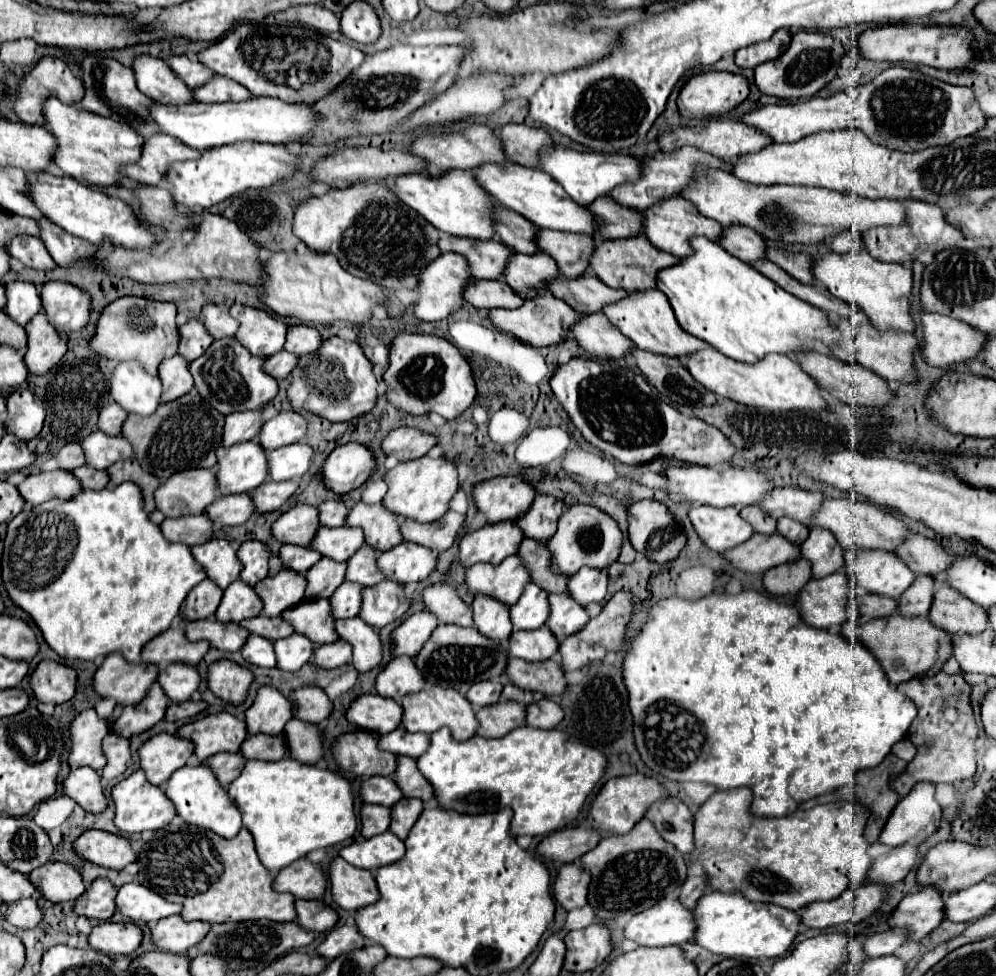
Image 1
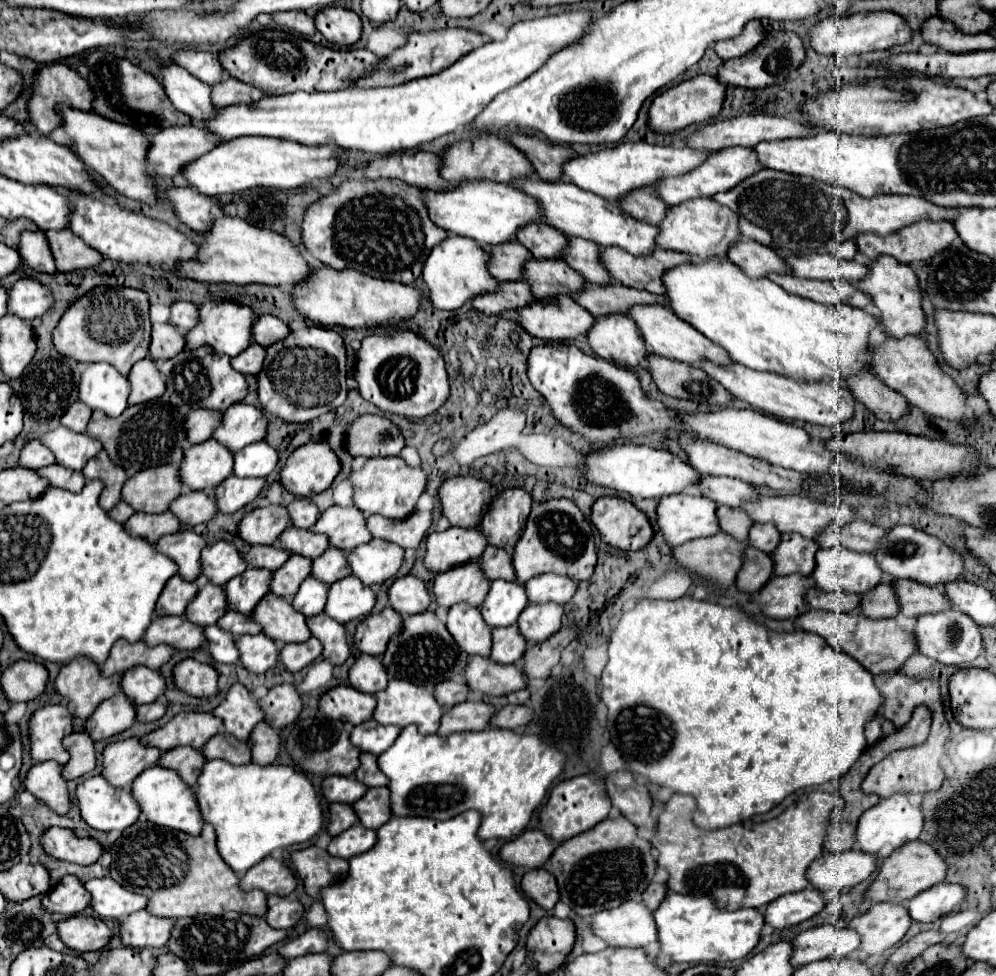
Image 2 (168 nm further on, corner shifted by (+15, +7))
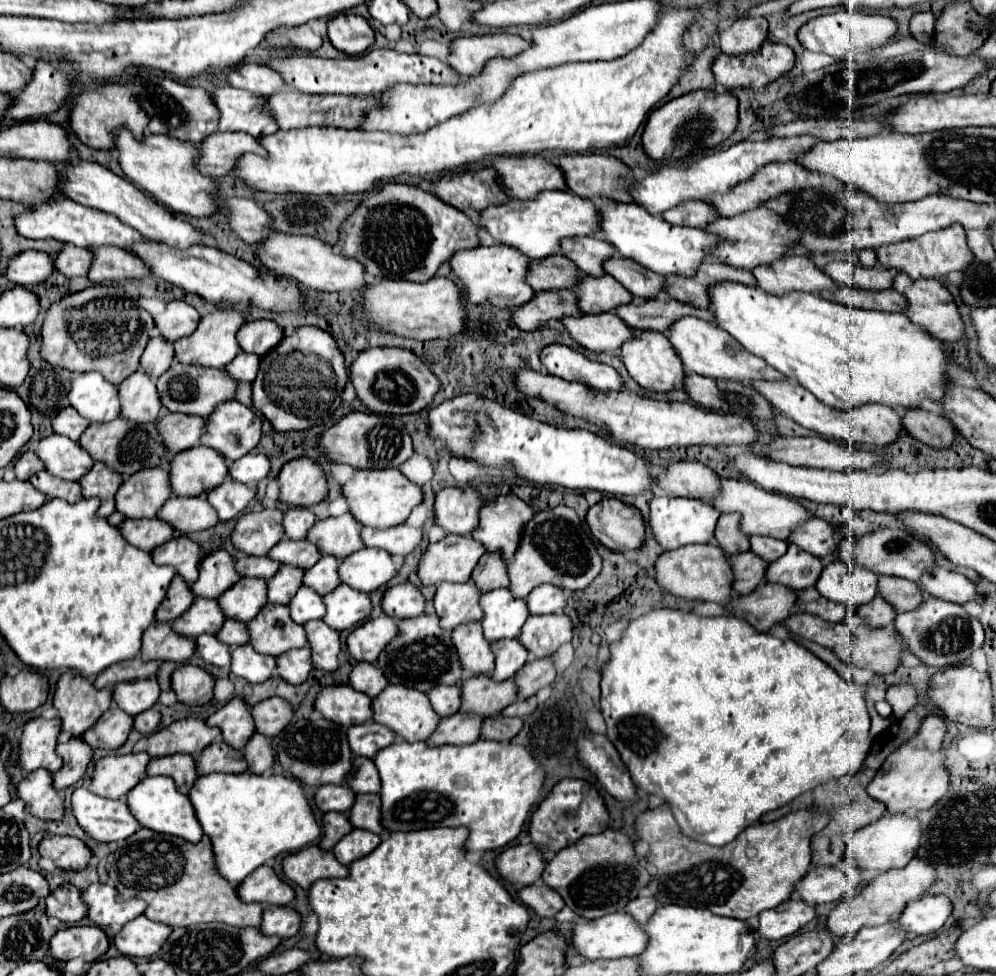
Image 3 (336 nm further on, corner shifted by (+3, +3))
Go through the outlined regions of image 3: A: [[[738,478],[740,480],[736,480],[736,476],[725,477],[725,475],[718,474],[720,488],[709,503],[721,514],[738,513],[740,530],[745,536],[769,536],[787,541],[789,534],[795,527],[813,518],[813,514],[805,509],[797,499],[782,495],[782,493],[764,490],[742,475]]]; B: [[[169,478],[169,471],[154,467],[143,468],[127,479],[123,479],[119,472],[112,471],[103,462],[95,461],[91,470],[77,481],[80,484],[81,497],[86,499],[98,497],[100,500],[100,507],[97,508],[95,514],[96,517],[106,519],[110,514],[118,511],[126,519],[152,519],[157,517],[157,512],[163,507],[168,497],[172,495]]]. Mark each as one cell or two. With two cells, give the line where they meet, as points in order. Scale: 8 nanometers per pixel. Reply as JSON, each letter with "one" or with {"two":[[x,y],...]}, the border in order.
{"A":"one","B":{"two":[[123,479],[114,494],[116,510]]}}

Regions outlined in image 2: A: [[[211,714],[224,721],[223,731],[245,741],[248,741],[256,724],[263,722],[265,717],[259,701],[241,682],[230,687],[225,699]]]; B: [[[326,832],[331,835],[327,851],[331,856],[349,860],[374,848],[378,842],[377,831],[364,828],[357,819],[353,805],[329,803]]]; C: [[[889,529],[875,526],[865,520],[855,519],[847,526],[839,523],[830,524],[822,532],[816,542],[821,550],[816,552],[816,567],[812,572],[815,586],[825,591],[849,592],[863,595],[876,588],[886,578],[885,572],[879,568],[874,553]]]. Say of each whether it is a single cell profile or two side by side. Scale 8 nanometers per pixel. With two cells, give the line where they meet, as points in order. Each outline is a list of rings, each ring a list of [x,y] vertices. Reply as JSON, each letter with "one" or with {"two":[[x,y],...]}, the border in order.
{"A":"one","B":{"two":[[358,823],[344,831],[331,837]]},"C":{"two":[[821,549],[834,545],[844,545],[856,551],[873,554]]}}

